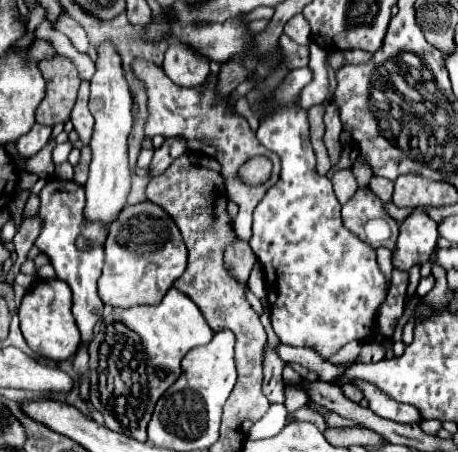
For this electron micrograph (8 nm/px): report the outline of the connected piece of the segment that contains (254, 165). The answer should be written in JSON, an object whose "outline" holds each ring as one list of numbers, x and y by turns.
{"outline":[[251,158,245,166,241,166,241,182,247,182,247,186,259,186,269,180,271,168,269,158]]}

